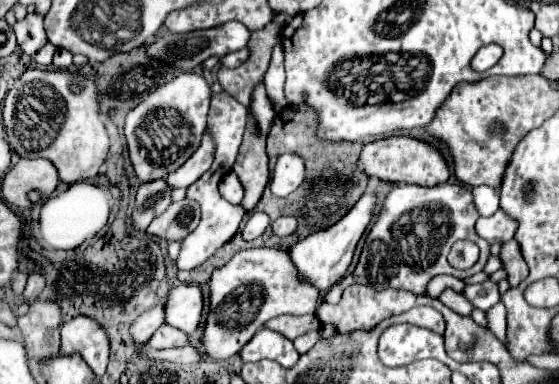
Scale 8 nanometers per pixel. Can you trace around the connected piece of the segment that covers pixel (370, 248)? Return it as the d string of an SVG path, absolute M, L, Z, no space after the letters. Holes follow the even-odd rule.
M444 183L434 187L418 187L418 185L396 185L388 197L384 199L376 223L372 225L360 259L354 273L350 273L346 279L340 279L326 295L326 303L338 303L344 287L350 283L368 283L374 289L404 289L416 295L426 295L426 285L434 275L454 275L454 277L470 277L484 269L488 257L490 257L490 243L476 235L474 223L478 219L478 211L474 205L472 189L460 183ZM470 239L480 247L480 259L474 267L460 271L450 267L446 261L450 247L460 241ZM380 241L386 247L380 247Z

